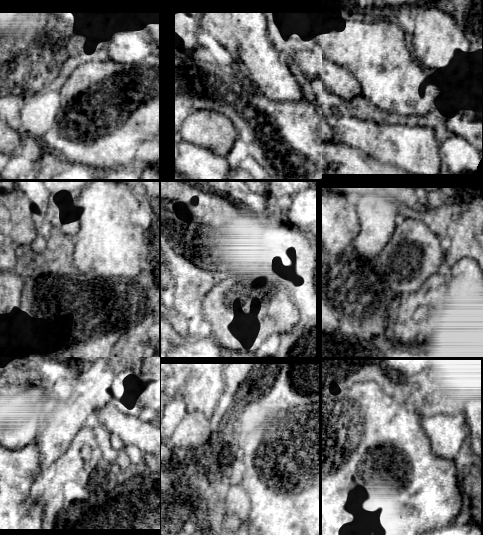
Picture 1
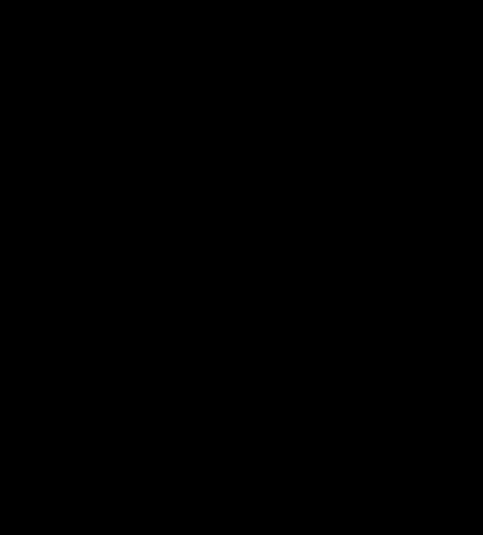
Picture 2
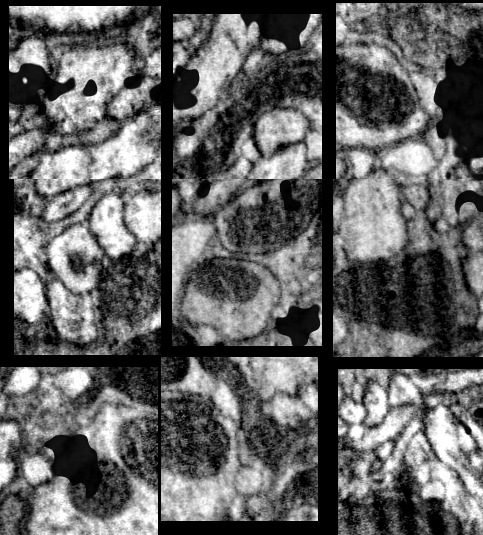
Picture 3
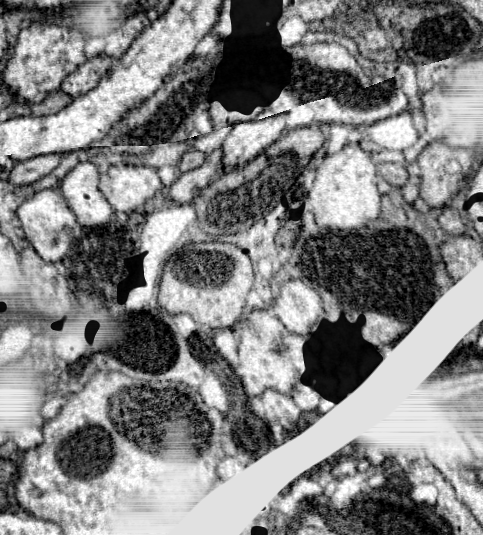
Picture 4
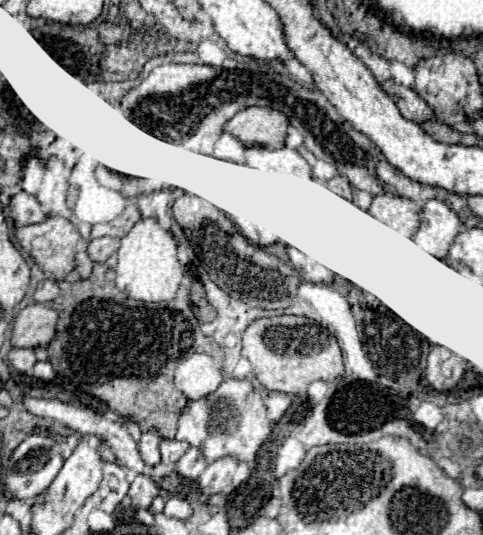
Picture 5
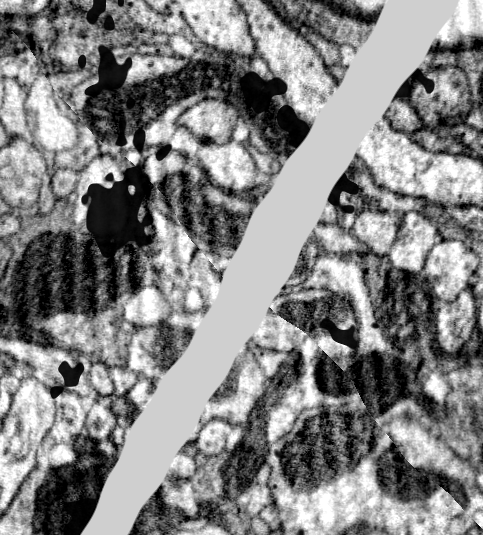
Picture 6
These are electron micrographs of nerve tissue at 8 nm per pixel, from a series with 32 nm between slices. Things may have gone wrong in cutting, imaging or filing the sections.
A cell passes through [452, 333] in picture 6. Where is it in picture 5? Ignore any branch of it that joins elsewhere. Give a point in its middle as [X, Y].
[446, 364]

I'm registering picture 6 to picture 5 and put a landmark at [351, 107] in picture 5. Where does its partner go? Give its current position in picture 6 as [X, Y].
[300, 96]

